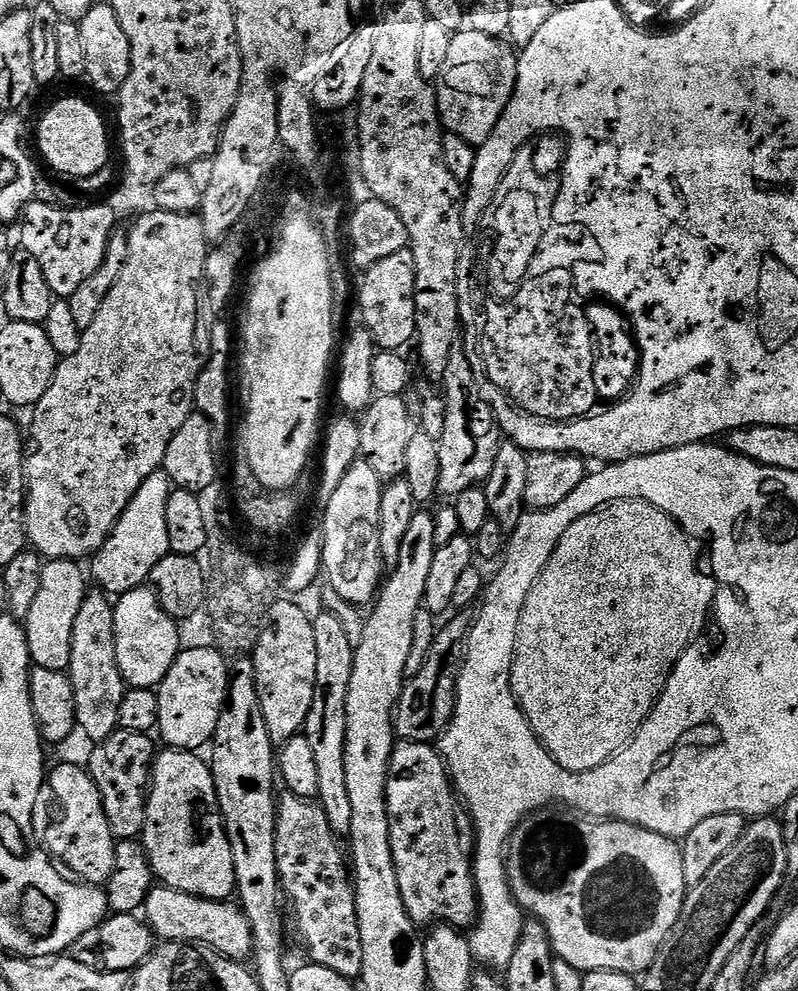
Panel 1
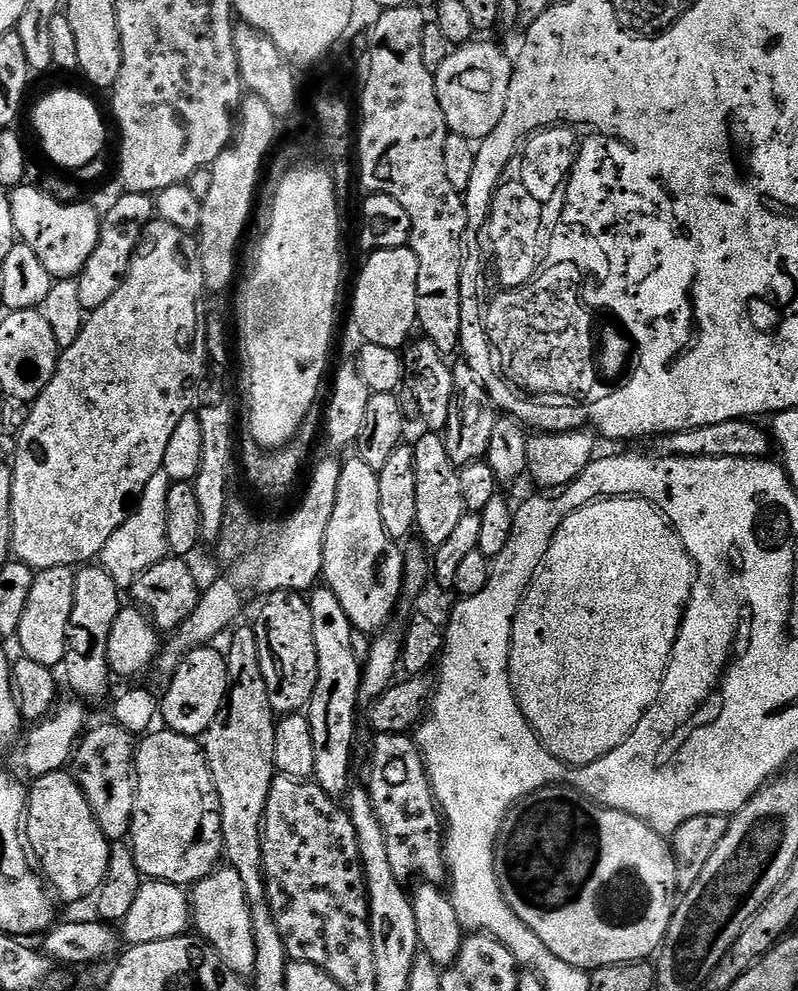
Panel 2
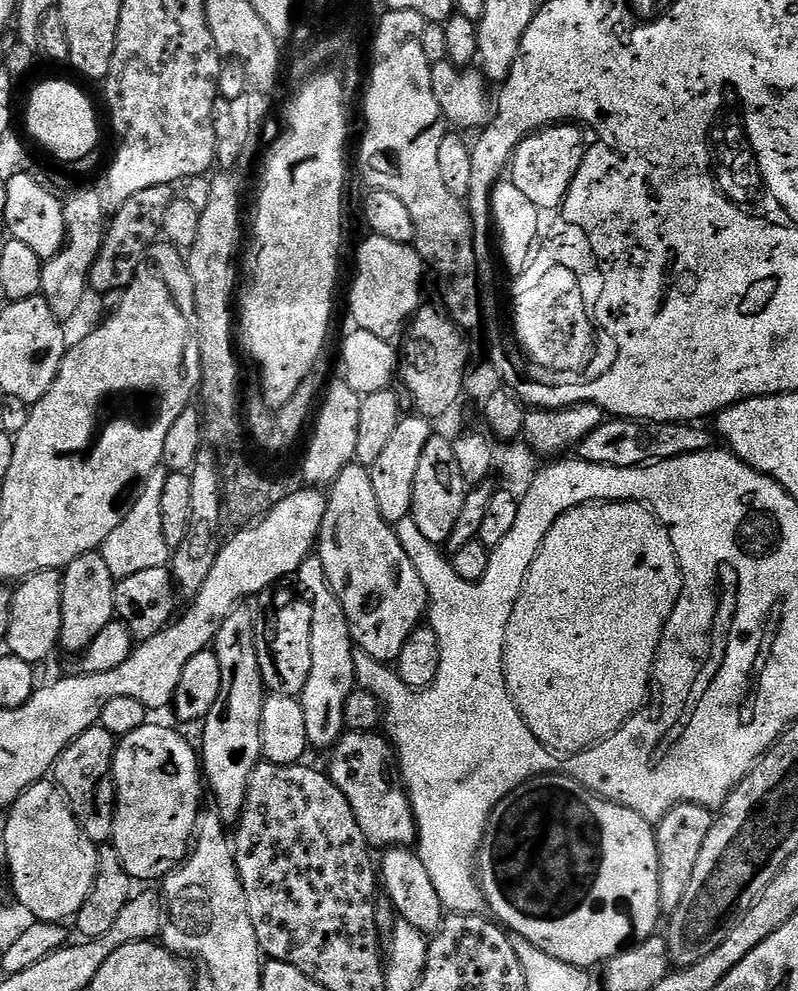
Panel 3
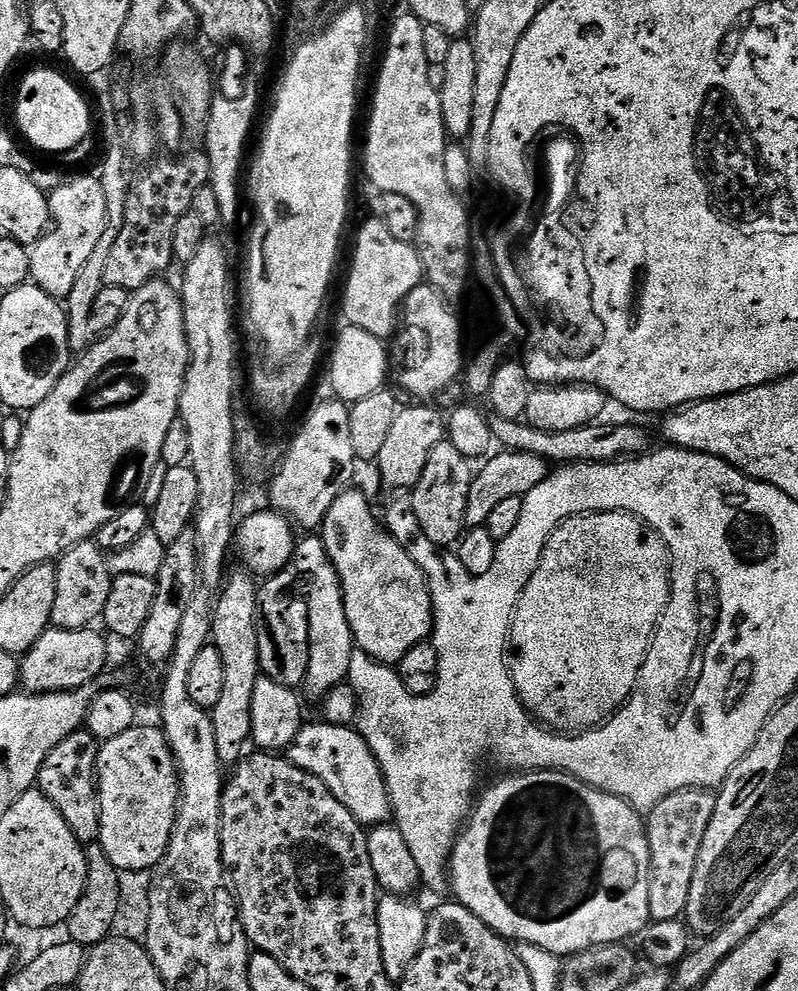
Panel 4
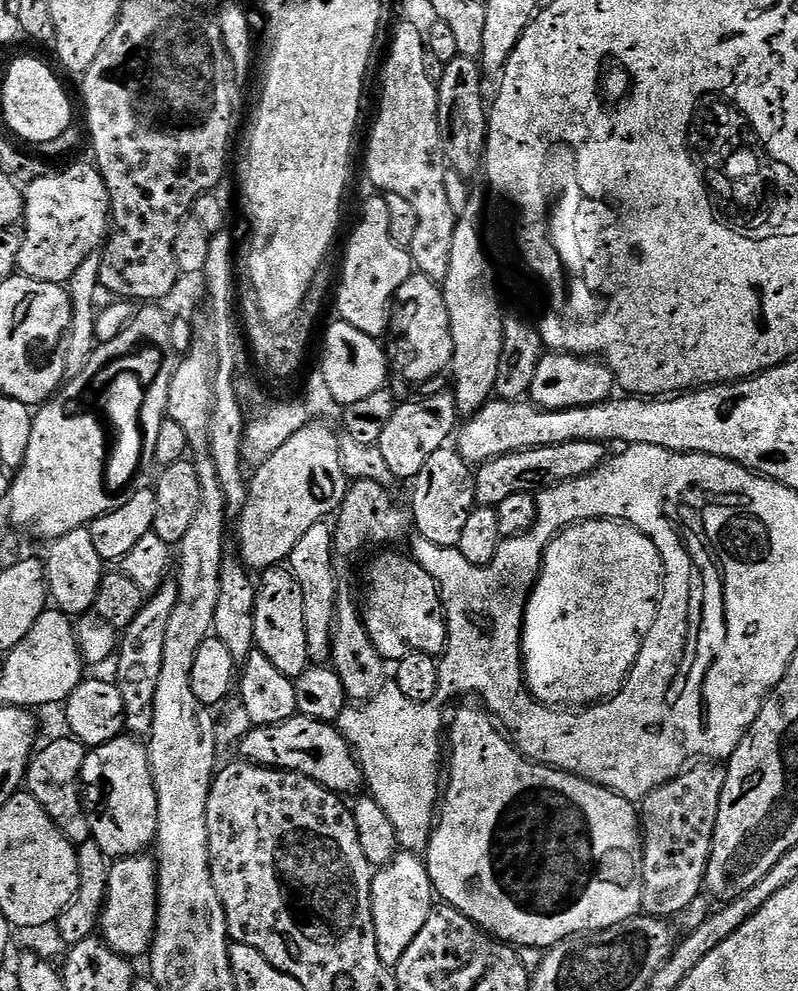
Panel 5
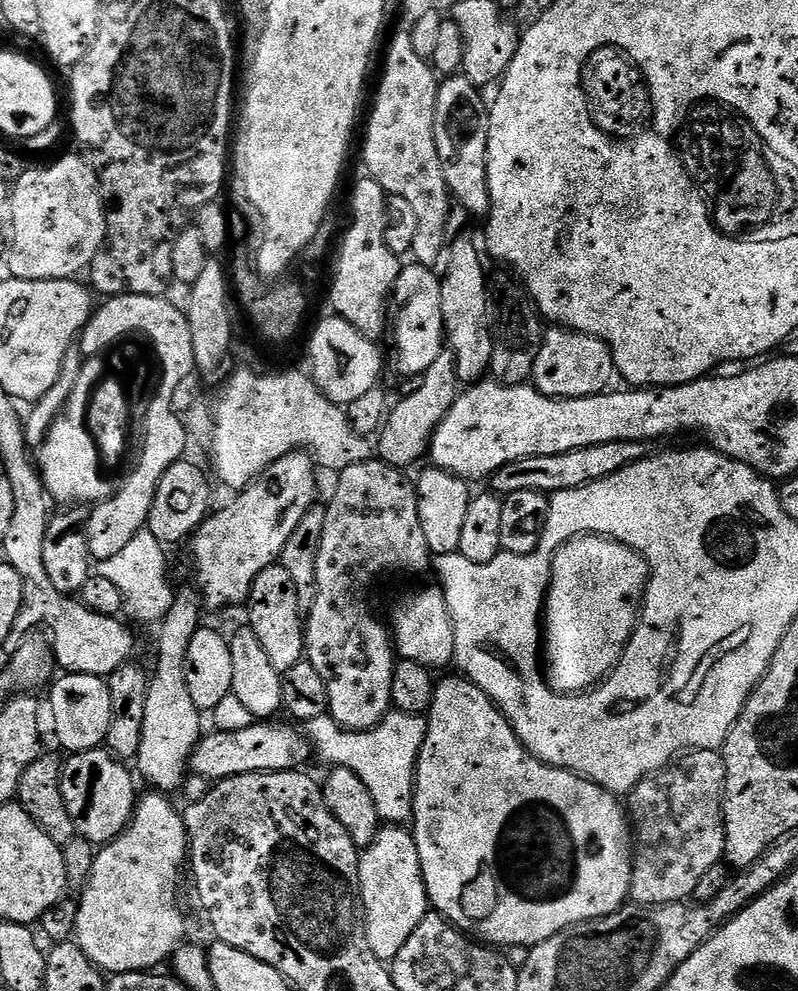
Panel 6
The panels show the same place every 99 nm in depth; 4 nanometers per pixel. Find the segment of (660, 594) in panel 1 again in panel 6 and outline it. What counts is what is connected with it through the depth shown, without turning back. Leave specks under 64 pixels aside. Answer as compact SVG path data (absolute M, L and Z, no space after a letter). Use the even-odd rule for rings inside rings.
M577 536L568 544L562 544L556 549L556 557L552 559L552 584L548 588L548 598L542 617L542 652L546 657L546 675L549 684L558 692L575 694L594 688L600 681L620 663L620 657L624 655L624 649L628 647L628 639L636 629L636 622L642 607L644 591L648 588L649 578L648 564L644 561L644 555L635 548L626 546L618 540L610 540L606 536Z

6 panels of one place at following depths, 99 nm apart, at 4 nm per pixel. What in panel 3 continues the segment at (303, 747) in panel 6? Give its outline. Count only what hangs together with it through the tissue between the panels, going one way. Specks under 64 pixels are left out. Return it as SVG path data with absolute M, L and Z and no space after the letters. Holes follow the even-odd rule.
M376 730L345 731L339 742L332 745L327 756L327 774L334 786L346 794L354 810L354 818L358 818L358 826L362 826L362 834L366 834L368 845L376 850L415 845L416 819L412 813L412 803L408 801L408 792L404 789L404 781L400 779L396 750L387 739Z

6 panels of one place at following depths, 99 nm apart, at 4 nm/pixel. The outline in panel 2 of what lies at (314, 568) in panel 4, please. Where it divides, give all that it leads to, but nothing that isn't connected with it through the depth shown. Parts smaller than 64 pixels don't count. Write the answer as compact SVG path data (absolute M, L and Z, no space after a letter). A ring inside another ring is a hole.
M313 587L307 601L310 618L314 618L314 646L318 650L318 682L314 686L312 701L306 709L310 734L314 738L313 779L327 793L339 796L349 787L352 735L356 732L354 712L360 693L362 661L354 658L354 650L350 650L350 634L354 629L346 610L342 610L342 602L338 602L331 588Z

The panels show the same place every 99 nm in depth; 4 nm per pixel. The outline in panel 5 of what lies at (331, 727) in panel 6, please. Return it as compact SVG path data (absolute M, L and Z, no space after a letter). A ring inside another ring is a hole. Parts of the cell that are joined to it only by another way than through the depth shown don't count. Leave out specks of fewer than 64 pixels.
M385 682L369 700L344 708L335 723L360 761L364 782L372 800L378 802L386 818L390 818L396 831L397 845L403 851L417 854L427 853L428 839L432 837L432 829L438 819L438 805L442 799L442 729L446 724L446 716L436 707L435 703L416 704L402 694L395 682Z

